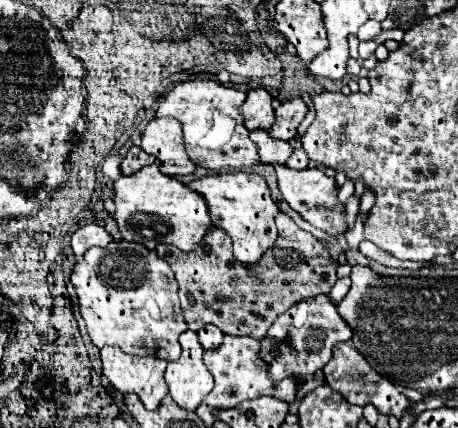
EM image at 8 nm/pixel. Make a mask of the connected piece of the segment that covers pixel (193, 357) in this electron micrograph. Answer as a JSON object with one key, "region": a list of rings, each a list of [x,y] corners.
{"region":[[[184,331],[184,335],[180,335],[180,345],[180,359],[168,363],[166,367],[166,383],[170,387],[172,399],[180,407],[196,411],[196,407],[202,403],[214,383],[202,363],[204,349],[198,343],[198,335],[194,331]]]}

